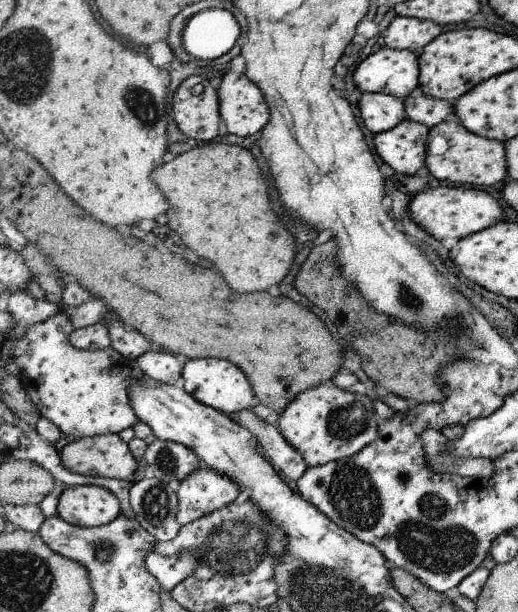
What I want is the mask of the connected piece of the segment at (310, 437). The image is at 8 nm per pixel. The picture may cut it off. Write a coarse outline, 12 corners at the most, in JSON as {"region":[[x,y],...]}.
{"region":[[303,391],[281,434],[308,467],[353,458],[379,435],[366,394]]}

